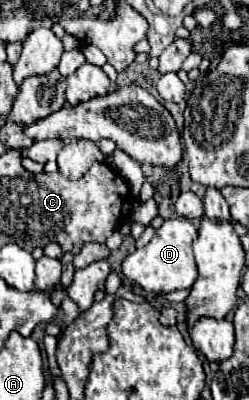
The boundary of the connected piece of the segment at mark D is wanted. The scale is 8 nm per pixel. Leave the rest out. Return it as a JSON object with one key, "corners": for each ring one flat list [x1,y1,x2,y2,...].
{"corners":[[187,218,165,220,147,246,137,248,135,252,131,252,129,256,123,258,121,274,131,284,135,284,151,294,191,288,193,282,197,280,197,264,193,260,193,250,191,250,195,236,197,236,197,228]]}

